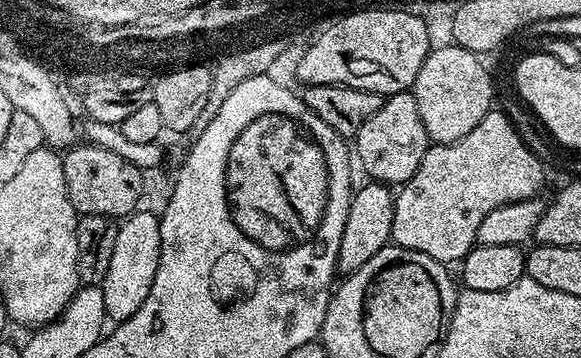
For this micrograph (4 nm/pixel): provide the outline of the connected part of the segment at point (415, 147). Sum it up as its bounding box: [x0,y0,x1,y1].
[354,91,429,186]

